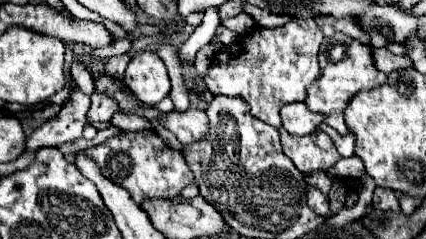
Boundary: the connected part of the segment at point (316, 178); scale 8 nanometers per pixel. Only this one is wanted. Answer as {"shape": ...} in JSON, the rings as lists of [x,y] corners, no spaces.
{"shape":[[[309,172],[309,174],[305,174],[305,182],[307,184],[313,184],[313,186],[317,186],[321,192],[329,192],[329,188],[331,188],[331,180],[327,178],[327,174],[325,172]]]}

